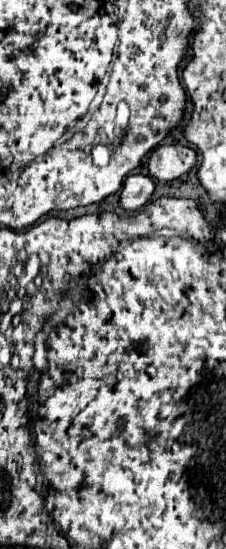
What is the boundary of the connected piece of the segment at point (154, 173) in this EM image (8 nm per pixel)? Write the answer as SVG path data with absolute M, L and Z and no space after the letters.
M182 144L158 146L148 160L150 176L158 182L172 182L196 164L196 152Z

